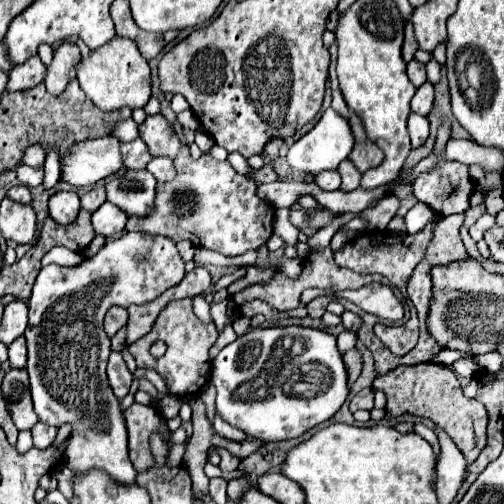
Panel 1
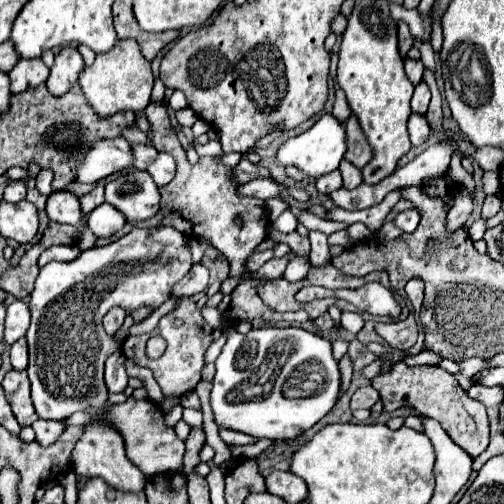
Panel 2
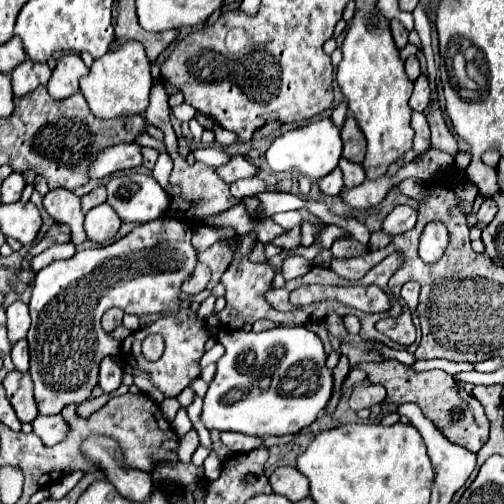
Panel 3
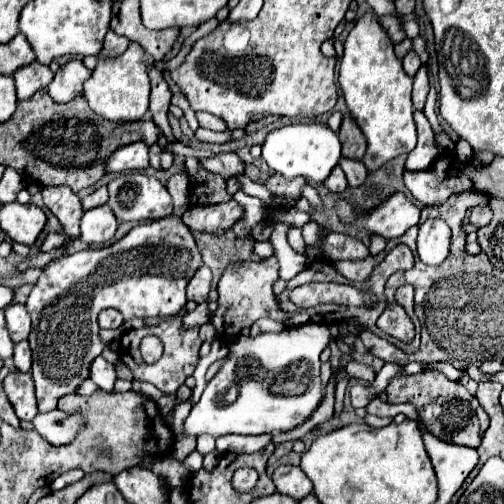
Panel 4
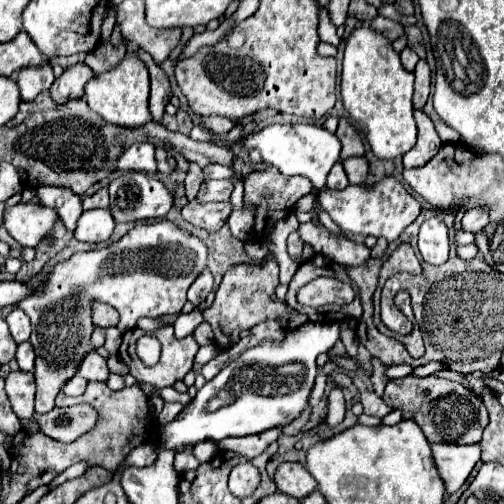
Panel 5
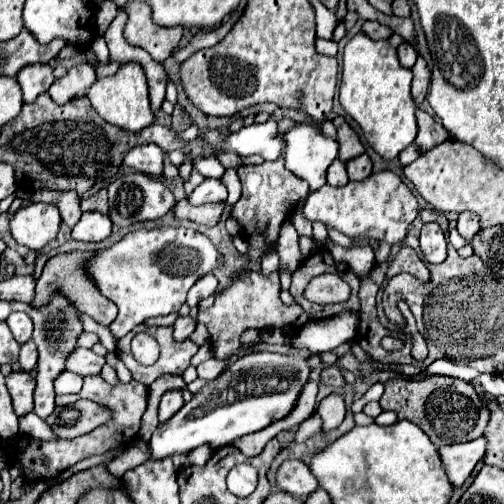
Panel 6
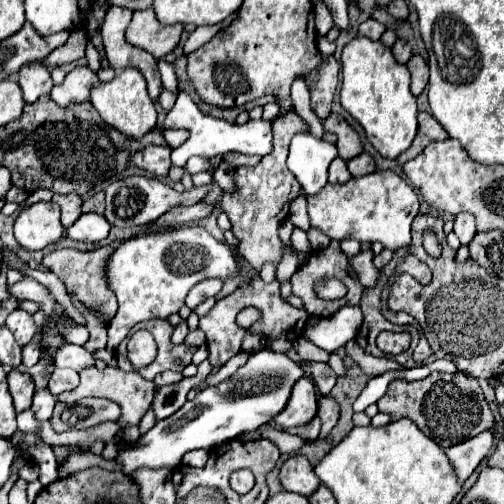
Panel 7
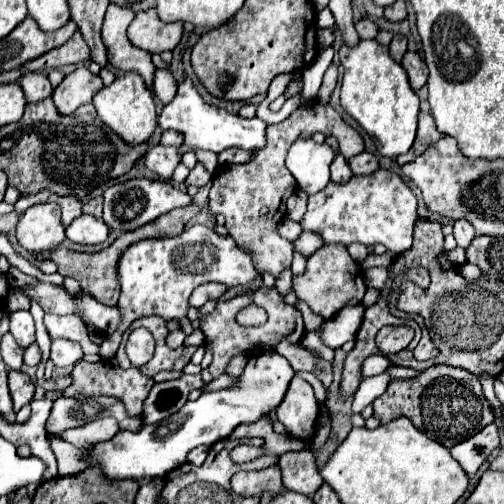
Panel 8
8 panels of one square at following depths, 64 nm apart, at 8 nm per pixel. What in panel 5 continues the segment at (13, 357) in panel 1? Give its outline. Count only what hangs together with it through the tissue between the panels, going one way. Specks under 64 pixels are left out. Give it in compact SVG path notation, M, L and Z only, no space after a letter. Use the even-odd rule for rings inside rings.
M20 342L16 350L16 362L22 372L32 372L34 370L34 350L30 342Z

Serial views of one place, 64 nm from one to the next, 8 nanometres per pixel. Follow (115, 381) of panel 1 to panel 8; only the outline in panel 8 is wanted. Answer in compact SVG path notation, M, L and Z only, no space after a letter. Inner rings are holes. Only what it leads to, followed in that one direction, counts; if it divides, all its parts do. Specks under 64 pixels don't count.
M52 340L52 354L50 354L50 360L60 366L60 368L66 368L66 366L74 366L76 362L80 362L84 356L80 344L76 342L70 342L70 340Z

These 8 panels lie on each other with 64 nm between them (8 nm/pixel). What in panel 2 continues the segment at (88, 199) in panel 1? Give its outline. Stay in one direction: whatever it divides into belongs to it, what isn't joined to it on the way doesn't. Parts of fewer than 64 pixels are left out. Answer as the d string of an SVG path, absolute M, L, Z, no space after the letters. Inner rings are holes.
M96 186L92 192L84 194L80 198L80 204L82 204L82 212L84 214L90 214L94 208L104 204L104 186Z

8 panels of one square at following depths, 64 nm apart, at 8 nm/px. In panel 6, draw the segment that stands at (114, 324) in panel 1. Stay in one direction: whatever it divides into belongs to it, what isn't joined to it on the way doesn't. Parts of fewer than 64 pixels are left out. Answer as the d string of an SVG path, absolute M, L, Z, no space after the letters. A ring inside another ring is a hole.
M70 252L70 254L58 254L54 258L48 260L48 264L44 266L44 272L42 276L38 278L36 282L36 298L32 302L32 306L35 308L43 308L50 301L52 290L56 286L60 286L64 290L64 294L84 312L88 314L90 318L94 318L98 324L112 324L116 320L116 314L118 314L118 308L116 304L112 304L110 300L104 300L104 296L100 296L100 292L96 292L94 284L90 280L86 280L86 274L84 274L84 260L88 258L90 254L88 252Z

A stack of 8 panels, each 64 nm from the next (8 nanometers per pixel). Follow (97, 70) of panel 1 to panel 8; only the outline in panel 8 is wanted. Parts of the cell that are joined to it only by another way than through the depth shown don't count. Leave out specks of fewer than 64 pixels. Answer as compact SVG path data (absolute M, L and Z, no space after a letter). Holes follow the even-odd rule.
M124 72L124 74L118 74L116 80L110 84L110 86L104 86L102 90L98 90L94 94L94 100L92 104L96 106L98 110L98 118L108 126L112 128L118 136L122 136L126 140L126 144L142 144L142 142L148 142L150 136L154 134L156 130L156 124L158 124L158 116L156 116L156 104L154 104L154 98L152 98L152 92L146 88L144 84L144 78L136 72Z

